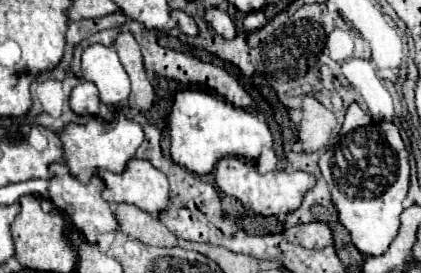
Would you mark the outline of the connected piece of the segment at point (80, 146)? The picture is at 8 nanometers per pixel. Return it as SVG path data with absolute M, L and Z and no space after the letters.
M124 115L116 121L116 125L108 131L102 131L102 123L98 119L88 119L88 123L68 123L58 137L64 145L64 163L72 171L72 177L76 177L80 183L88 183L88 179L94 175L96 169L108 169L114 173L122 173L126 167L126 161L134 157L136 149L144 141L144 131L138 123L126 119Z

